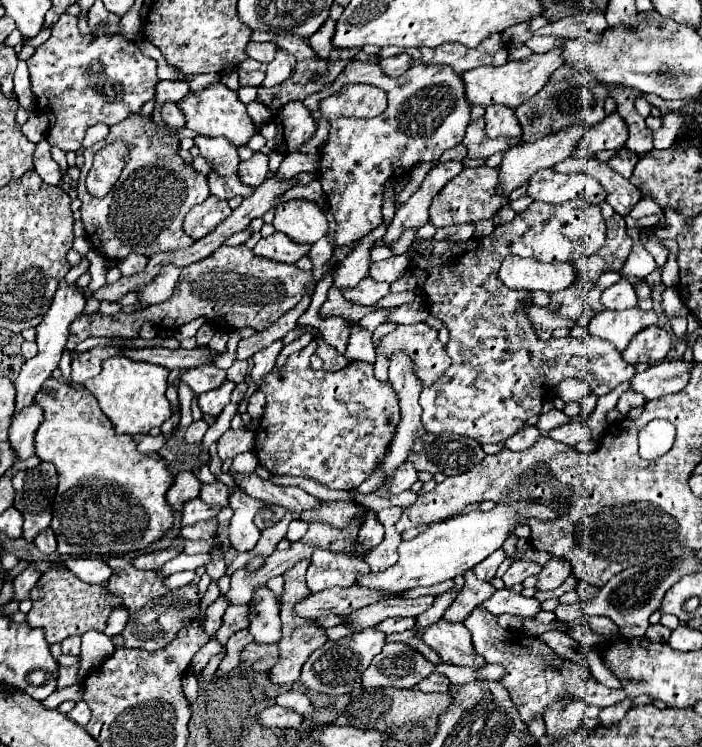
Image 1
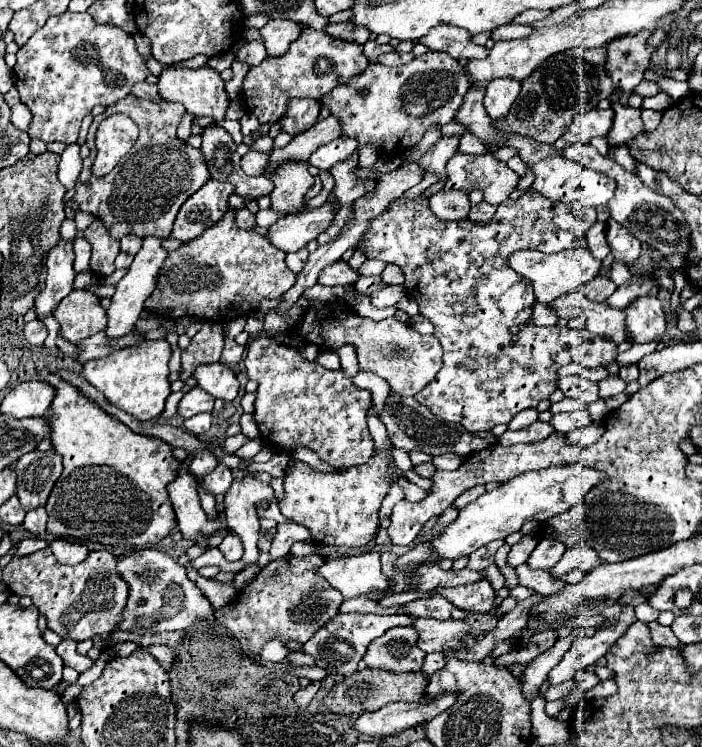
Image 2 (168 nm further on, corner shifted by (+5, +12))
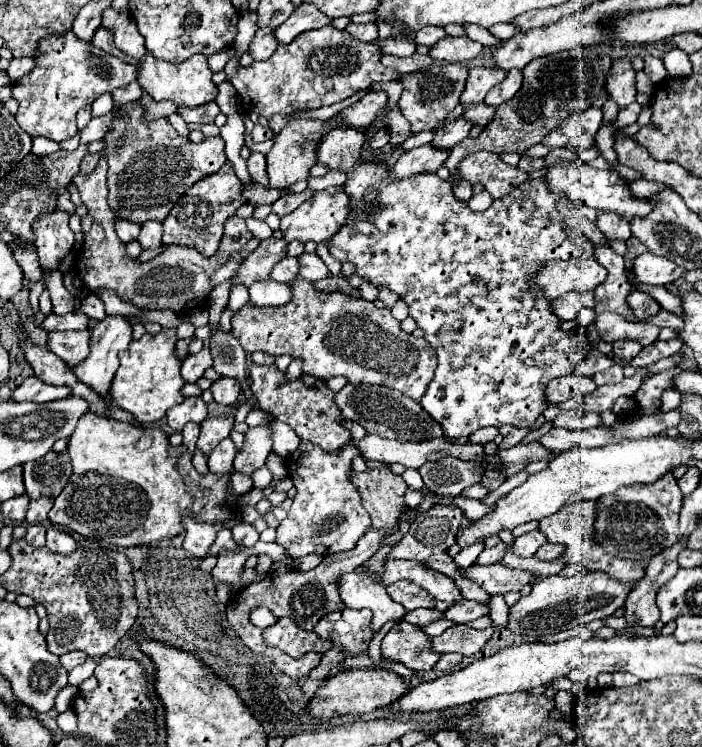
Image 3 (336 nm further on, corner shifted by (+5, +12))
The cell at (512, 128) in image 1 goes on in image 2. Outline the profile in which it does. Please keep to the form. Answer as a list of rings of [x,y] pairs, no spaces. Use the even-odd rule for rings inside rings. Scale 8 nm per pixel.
[[[492,80],[492,84],[486,86],[484,94],[484,108],[488,116],[492,120],[506,118],[518,92],[520,92],[520,82],[516,80]]]

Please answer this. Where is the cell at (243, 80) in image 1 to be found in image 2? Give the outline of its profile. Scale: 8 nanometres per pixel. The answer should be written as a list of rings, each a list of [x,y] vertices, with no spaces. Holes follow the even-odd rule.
[[[248,42],[242,50],[238,50],[236,60],[244,62],[244,64],[248,64],[248,66],[252,68],[252,66],[258,66],[266,56],[268,56],[268,54],[266,54],[262,42]]]

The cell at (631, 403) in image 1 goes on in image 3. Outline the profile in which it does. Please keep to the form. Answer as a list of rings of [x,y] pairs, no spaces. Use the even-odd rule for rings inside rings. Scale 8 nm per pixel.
[[[616,340],[614,342],[614,360],[620,362],[620,360],[626,360],[626,364],[642,350],[642,344],[636,342],[636,340]]]

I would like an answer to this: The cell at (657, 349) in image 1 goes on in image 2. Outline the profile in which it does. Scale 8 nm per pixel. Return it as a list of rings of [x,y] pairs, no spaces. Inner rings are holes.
[[[644,296],[644,300],[636,300],[626,310],[626,332],[628,342],[632,344],[648,344],[660,342],[666,332],[666,316],[658,298]]]

